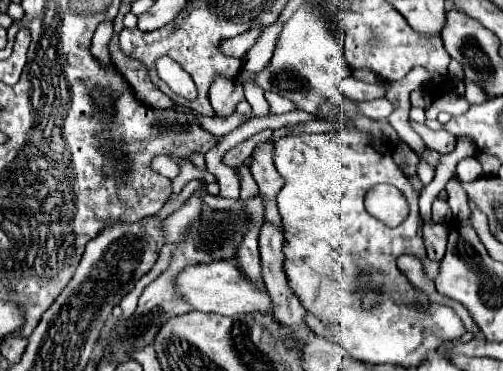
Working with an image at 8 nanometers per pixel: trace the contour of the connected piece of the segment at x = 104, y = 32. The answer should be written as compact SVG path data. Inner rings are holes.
M111 21L101 23L101 25L97 27L97 31L95 31L95 35L93 35L91 47L97 47L99 51L101 51L101 49L107 51L107 43L109 43L111 35L113 35L113 23L111 23Z

